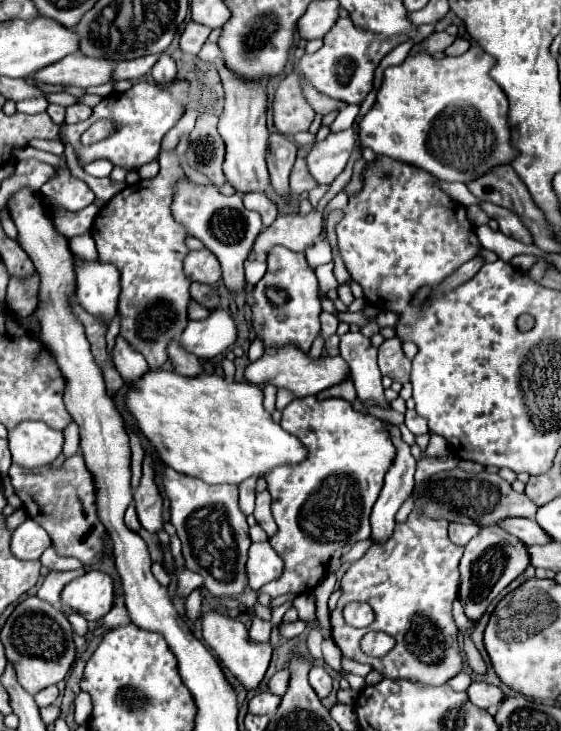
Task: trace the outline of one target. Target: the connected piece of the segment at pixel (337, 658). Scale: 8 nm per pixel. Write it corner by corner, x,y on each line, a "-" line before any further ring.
325,639
323,641
323,657
325,657
325,663
333,669
333,671
339,671
341,669
341,651
337,655
337,645
331,641
331,639

